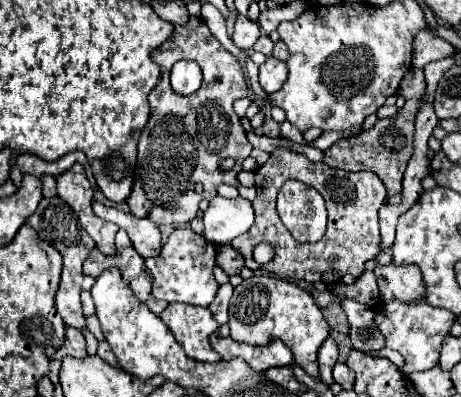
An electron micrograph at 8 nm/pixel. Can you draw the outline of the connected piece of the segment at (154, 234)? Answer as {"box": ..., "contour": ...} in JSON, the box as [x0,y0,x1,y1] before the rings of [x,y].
{"box":[92,202,162,258],"contour":[[[94,202],[92,208],[94,208],[94,214],[98,218],[102,218],[106,222],[114,222],[122,230],[126,230],[128,236],[130,236],[130,240],[132,240],[132,244],[134,244],[134,248],[138,250],[138,254],[142,258],[150,258],[150,256],[156,256],[160,252],[160,248],[162,248],[160,230],[150,220],[136,218],[134,214],[122,212],[118,208],[104,206],[100,202]]]}

